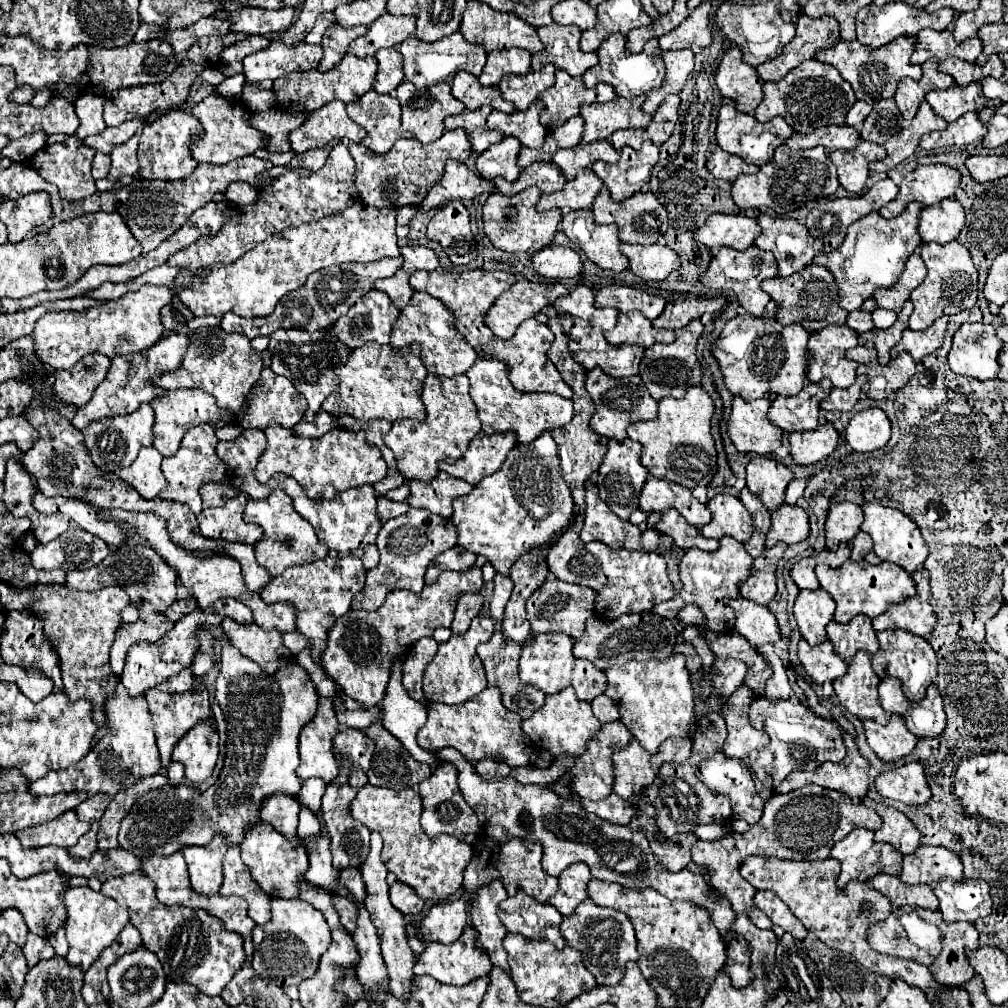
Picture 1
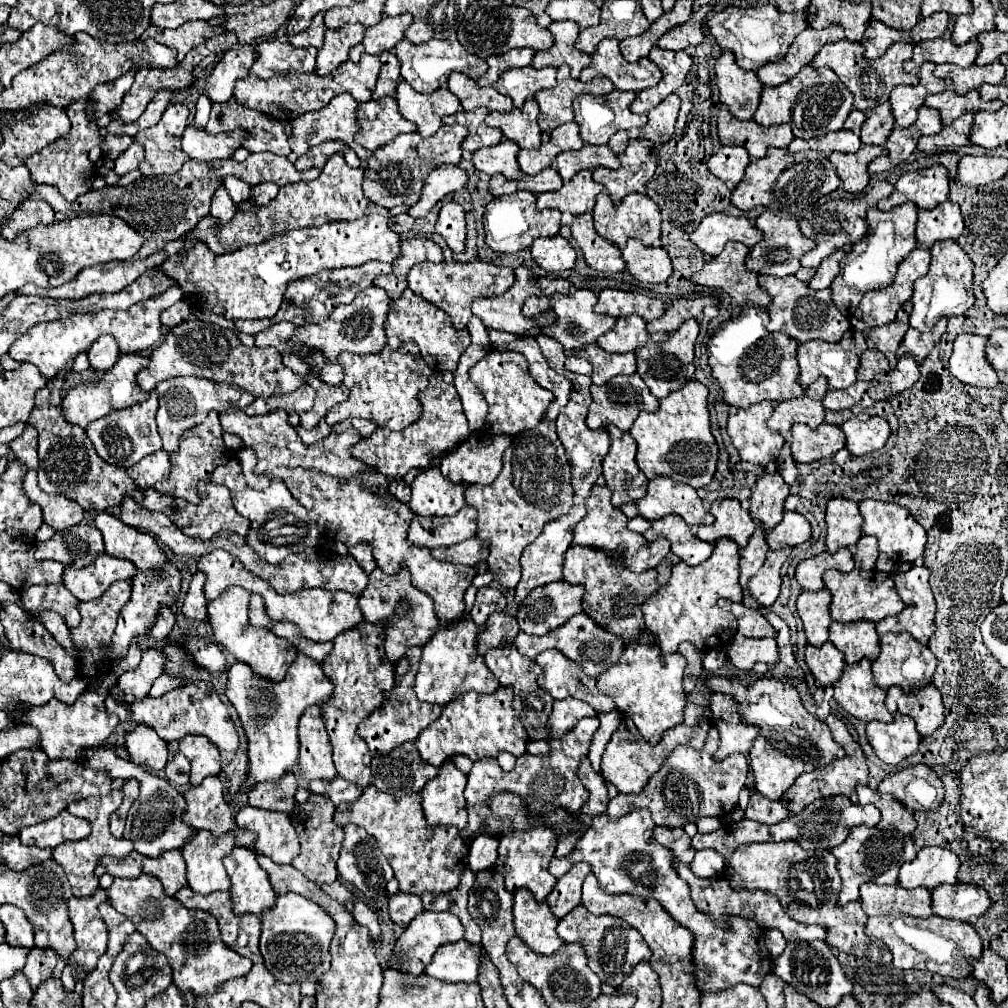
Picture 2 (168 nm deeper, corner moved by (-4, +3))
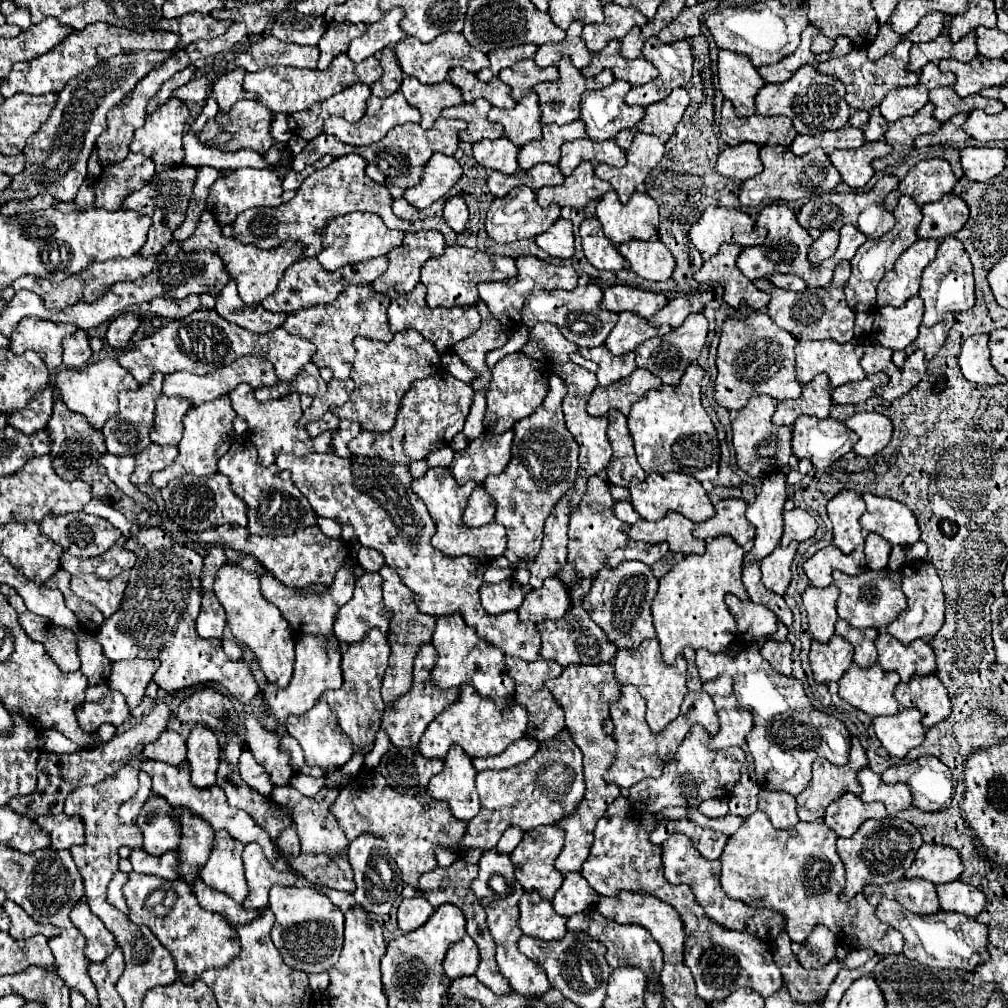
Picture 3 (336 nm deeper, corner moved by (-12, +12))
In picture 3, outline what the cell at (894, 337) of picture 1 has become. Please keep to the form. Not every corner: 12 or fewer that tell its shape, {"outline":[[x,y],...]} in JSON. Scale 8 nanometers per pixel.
{"outline":[[922,300],[880,306],[874,336],[890,348],[896,366],[918,336]]}

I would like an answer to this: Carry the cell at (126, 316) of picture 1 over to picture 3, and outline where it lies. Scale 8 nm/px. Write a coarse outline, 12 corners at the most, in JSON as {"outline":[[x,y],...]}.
{"outline":[[22,318],[10,350],[34,350],[48,370],[62,364],[72,324]]}

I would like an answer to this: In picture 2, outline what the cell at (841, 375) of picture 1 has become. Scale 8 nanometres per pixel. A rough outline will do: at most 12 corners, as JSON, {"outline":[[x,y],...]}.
{"outline":[[848,329],[838,343],[800,345],[800,383],[820,375],[832,389],[854,385],[864,335]]}

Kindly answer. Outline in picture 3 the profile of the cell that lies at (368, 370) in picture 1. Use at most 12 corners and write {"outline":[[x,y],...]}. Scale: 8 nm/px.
{"outline":[[416,330],[356,338],[350,401],[329,411],[368,432],[396,422],[441,355]]}

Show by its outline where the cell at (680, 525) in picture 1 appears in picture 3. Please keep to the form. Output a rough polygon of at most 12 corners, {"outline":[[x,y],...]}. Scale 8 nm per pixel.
{"outline":[[678,512],[658,522],[638,520],[624,530],[632,540],[670,546],[670,552],[704,554],[694,524]]}

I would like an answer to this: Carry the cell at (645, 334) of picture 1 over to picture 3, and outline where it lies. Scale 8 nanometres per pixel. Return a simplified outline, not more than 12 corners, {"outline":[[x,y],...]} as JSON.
{"outline":[[622,312],[604,344],[614,356],[658,334],[634,312]]}

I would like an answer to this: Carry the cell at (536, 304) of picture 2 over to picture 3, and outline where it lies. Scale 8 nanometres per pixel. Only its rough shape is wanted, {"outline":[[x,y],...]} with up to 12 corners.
{"outline":[[596,284],[532,292],[520,324],[550,322],[576,346],[602,346],[618,314]]}

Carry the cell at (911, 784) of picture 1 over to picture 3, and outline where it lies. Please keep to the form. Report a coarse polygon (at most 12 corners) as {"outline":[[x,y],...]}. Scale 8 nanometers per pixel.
{"outline":[[934,756],[890,766],[882,780],[904,782],[912,806],[938,812],[950,806],[954,780]]}

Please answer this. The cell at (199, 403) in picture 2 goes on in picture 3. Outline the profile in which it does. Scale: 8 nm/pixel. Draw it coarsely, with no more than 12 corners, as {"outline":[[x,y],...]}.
{"outline":[[242,356],[206,376],[174,372],[166,396],[192,404],[216,400],[238,384],[272,386],[274,366]]}

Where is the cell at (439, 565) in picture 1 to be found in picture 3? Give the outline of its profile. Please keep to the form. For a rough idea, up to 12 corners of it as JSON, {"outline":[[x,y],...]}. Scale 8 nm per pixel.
{"outline":[[448,468],[412,482],[436,522],[432,546],[450,556],[494,560],[506,530],[462,524],[474,482],[458,486]]}

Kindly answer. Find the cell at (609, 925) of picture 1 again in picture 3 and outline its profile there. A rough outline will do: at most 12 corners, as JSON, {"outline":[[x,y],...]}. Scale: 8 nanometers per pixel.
{"outline":[[596,906],[568,918],[568,930],[588,932],[618,962],[662,970],[660,946],[634,924],[600,918]]}

